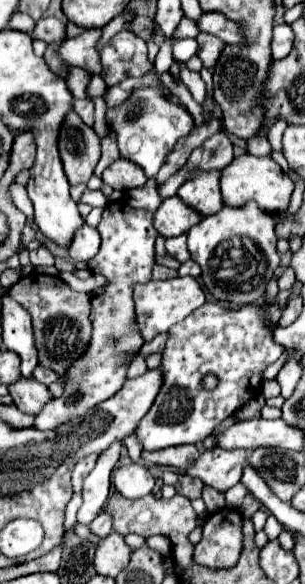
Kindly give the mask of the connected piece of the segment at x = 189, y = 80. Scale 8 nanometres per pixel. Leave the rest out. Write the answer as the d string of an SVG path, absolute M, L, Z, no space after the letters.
M177 61L177 65L179 65L179 79L181 79L181 83L185 83L187 89L191 91L193 99L199 105L203 105L205 103L205 83L203 83L201 75L195 73L195 71L191 71L185 61Z

